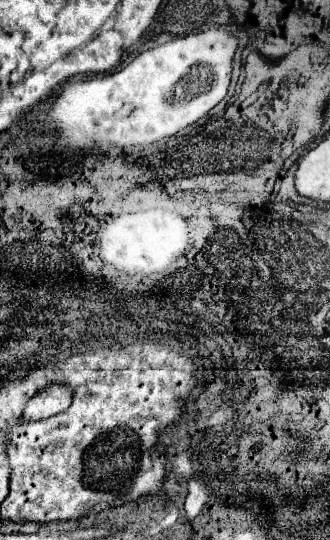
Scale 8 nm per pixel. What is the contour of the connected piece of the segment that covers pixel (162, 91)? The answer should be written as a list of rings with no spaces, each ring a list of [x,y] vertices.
[[[214,24],[204,32],[186,34],[140,52],[120,72],[86,82],[68,82],[48,112],[48,122],[62,136],[56,146],[60,150],[148,146],[174,136],[224,100],[236,48],[236,26]]]

